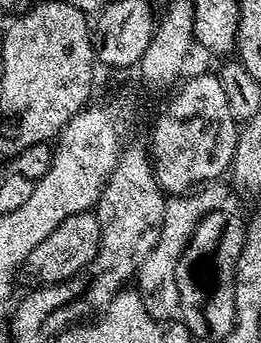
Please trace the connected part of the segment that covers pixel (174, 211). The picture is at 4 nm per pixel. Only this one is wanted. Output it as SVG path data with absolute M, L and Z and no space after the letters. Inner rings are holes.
M209 182L196 190L190 190L184 194L173 194L166 199L163 222L157 241L151 254L147 254L147 258L135 273L136 291L145 297L145 308L156 320L168 321L178 315L177 267L179 258L185 253L185 247L189 245L191 234L199 226L201 219L209 212L218 211L224 205L221 204L224 200L225 188L221 182Z

